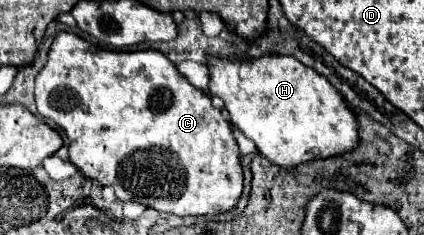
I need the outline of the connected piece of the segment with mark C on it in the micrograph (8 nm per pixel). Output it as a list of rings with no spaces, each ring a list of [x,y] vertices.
[[[62,31],[36,77],[36,107],[44,119],[60,125],[68,135],[70,163],[88,179],[114,187],[120,201],[136,201],[174,215],[220,215],[238,205],[244,173],[228,119],[160,51],[102,51],[90,47],[78,35]]]

